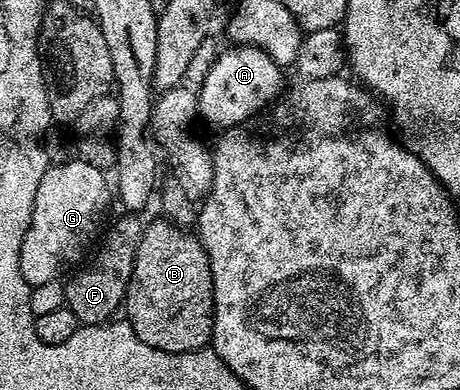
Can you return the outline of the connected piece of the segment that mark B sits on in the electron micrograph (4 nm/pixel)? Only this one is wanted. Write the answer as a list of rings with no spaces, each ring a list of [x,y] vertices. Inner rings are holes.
[[[159,218],[160,220],[152,220],[143,225],[140,241],[136,247],[134,254],[134,264],[132,266],[132,273],[128,282],[128,289],[124,295],[124,302],[122,305],[123,315],[126,317],[126,323],[132,327],[134,334],[142,342],[146,342],[146,346],[154,346],[163,352],[199,352],[212,339],[212,315],[214,309],[212,307],[212,275],[210,274],[210,262],[206,250],[202,246],[199,235],[193,234],[191,231],[182,229],[177,224],[172,223],[167,218]]]

